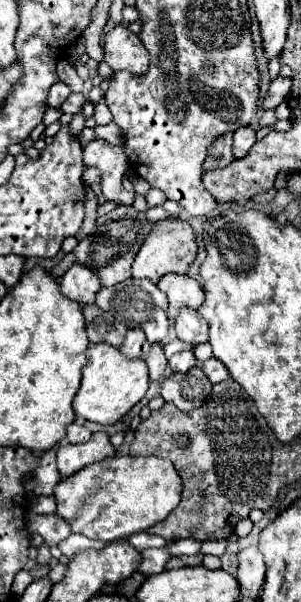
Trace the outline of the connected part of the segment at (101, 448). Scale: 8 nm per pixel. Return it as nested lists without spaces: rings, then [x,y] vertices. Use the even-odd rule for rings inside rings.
[[[97,431],[91,435],[91,439],[87,443],[59,445],[57,447],[57,465],[59,465],[61,477],[69,477],[71,473],[79,471],[81,467],[85,467],[89,463],[103,461],[103,459],[115,457],[115,455],[117,455],[117,449],[111,445],[109,435],[105,431]]]

